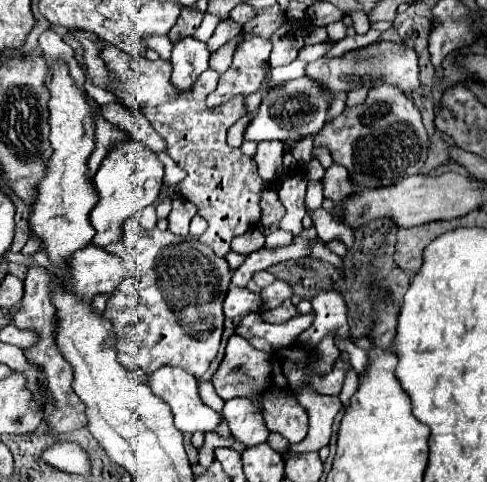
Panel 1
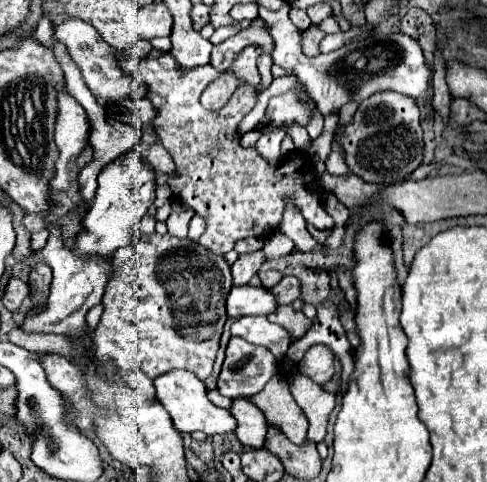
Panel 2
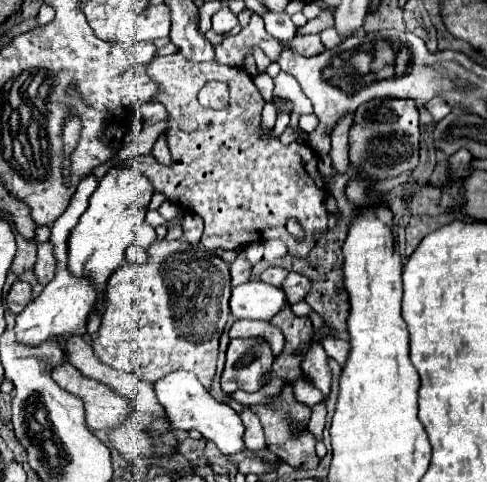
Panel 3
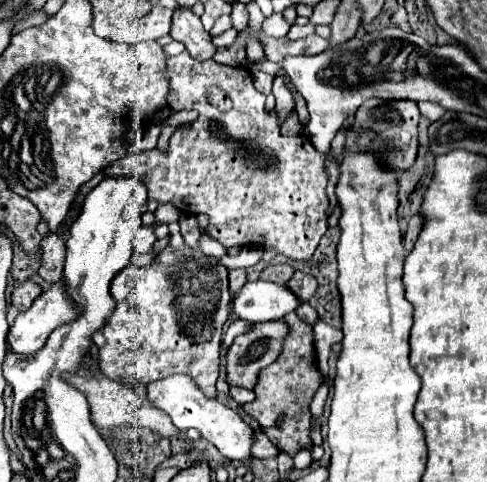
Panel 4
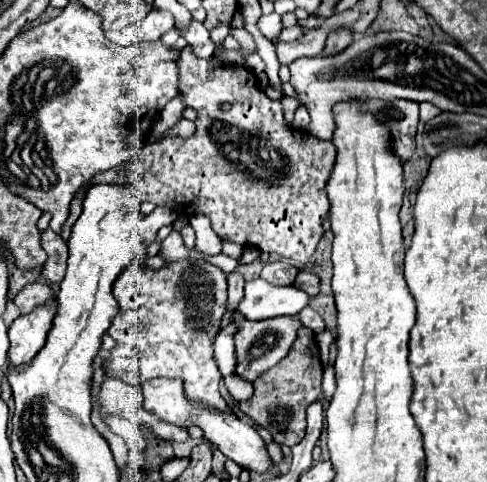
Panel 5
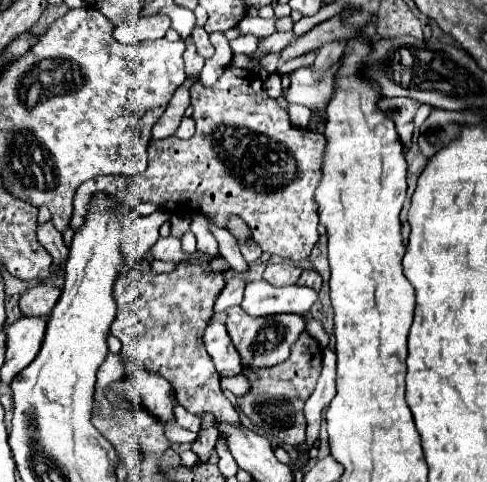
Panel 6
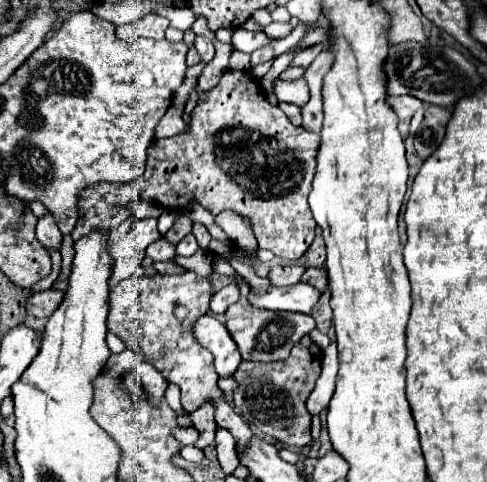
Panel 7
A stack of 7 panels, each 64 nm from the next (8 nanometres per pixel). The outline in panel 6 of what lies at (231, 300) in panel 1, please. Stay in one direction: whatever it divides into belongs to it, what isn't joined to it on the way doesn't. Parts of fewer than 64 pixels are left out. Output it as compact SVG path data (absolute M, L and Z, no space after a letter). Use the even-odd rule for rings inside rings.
M266 280L248 282L242 310L250 316L274 316L274 314L308 314L316 300L316 292L306 286L272 286Z

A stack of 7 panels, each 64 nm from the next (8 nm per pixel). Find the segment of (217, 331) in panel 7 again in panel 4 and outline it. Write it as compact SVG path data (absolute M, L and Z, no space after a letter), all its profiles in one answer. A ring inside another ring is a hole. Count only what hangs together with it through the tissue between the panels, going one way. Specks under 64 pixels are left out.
M234 320L234 322L230 324L226 336L224 336L224 350L230 348L230 344L232 344L232 340L234 340L236 336L246 334L246 332L250 332L250 330L252 330L252 324L248 324L248 322L244 322L244 320Z

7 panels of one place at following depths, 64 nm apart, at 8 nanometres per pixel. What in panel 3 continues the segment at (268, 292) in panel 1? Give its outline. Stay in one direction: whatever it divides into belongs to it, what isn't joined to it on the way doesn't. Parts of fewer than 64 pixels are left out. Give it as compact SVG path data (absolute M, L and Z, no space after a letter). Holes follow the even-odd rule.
M290 272L286 276L286 280L280 286L282 292L286 292L286 302L288 304L296 304L300 302L306 294L308 294L308 278L302 278L298 272Z

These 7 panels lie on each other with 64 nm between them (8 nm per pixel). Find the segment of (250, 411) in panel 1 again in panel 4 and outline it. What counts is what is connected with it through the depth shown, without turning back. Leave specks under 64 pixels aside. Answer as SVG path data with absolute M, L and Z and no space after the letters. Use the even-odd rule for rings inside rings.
M254 432L252 456L254 458L276 458L278 456L278 450L270 444L270 440L264 436L264 432Z

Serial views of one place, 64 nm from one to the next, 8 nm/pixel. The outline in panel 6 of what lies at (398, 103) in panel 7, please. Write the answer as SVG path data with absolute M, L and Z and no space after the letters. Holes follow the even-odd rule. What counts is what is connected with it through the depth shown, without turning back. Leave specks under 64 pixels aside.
M380 98L378 108L394 120L398 138L404 146L404 152L410 150L410 142L412 142L412 134L414 134L414 122L412 120L414 120L416 110L420 108L420 102L408 100L408 98L392 98L392 100Z

